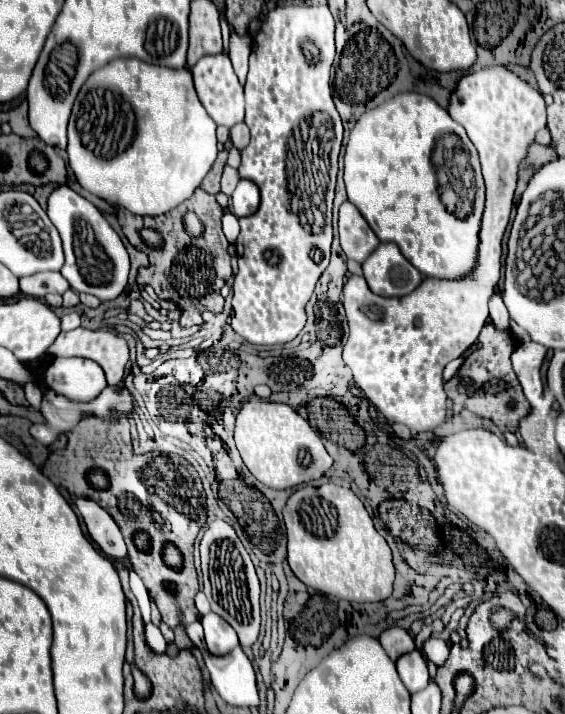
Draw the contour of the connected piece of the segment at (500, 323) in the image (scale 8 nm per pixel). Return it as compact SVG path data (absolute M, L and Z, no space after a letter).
M495 294L495 296L491 298L489 310L491 310L489 318L491 318L493 326L495 326L497 330L501 330L501 332L511 332L511 326L509 326L509 312L507 312L503 300L501 300L501 294Z

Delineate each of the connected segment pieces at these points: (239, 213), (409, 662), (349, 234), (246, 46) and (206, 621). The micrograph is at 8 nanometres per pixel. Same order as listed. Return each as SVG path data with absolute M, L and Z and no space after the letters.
M241 180L231 196L231 204L233 204L233 214L237 218L243 218L243 216L257 212L257 208L259 208L257 186L251 180Z
M413 650L413 652L407 652L403 654L397 662L397 672L405 684L405 688L415 694L419 690L423 690L427 684L429 684L429 672L427 672L427 662L425 658Z
M343 202L339 208L339 236L347 258L359 264L379 246L379 238L351 202Z
M231 32L229 36L229 58L233 62L235 74L239 76L239 82L245 84L245 76L247 76L247 58L251 52L251 36L241 36L237 32Z
M209 612L209 614L201 616L199 622L203 624L205 644L207 644L207 650L211 654L223 656L223 654L231 652L231 648L239 646L235 630L221 616L215 616L215 612Z

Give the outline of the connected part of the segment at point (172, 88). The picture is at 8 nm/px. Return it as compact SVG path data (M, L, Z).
M115 58L109 64L105 64L103 68L99 68L97 72L93 72L87 82L81 86L79 96L73 104L73 112L69 118L69 128L67 128L67 136L69 136L69 166L75 172L77 182L89 190L91 194L103 198L109 204L117 204L127 208L133 214L141 214L141 216L161 216L169 210L173 210L175 206L179 206L181 202L189 200L193 196L193 192L199 188L201 180L207 176L207 172L211 170L215 158L217 158L217 136L215 136L217 124L213 122L213 118L207 114L207 110L203 108L203 104L199 102L195 88L193 88L193 76L191 70L187 68L165 68L165 66L155 66L155 64L147 64L139 58Z

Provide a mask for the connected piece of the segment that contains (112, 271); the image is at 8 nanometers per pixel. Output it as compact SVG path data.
M55 188L49 196L47 214L53 226L59 230L65 250L65 264L61 274L75 292L97 296L101 302L115 300L127 286L129 254L119 234L109 226L105 216L83 196L71 188Z

